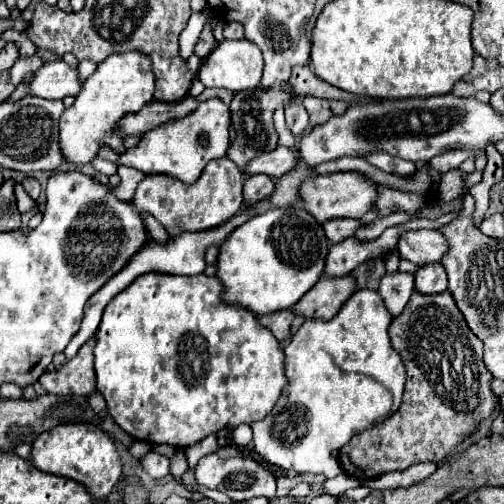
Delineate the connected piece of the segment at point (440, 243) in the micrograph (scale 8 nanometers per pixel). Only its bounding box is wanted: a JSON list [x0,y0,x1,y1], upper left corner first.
[398,229,446,267]

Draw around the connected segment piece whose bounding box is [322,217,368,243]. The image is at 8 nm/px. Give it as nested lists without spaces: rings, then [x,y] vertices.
[[[340,217],[340,219],[328,219],[328,221],[322,223],[324,231],[328,233],[330,243],[340,243],[342,239],[352,237],[358,229],[362,229],[366,225],[368,223],[364,223],[360,219],[344,219],[344,217]]]

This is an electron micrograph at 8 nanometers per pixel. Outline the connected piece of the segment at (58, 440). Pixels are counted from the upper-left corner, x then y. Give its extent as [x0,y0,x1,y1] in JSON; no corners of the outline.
[30,423,122,499]

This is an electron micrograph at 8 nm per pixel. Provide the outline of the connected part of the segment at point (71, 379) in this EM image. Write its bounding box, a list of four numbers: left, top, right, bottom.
[38,337,96,395]

